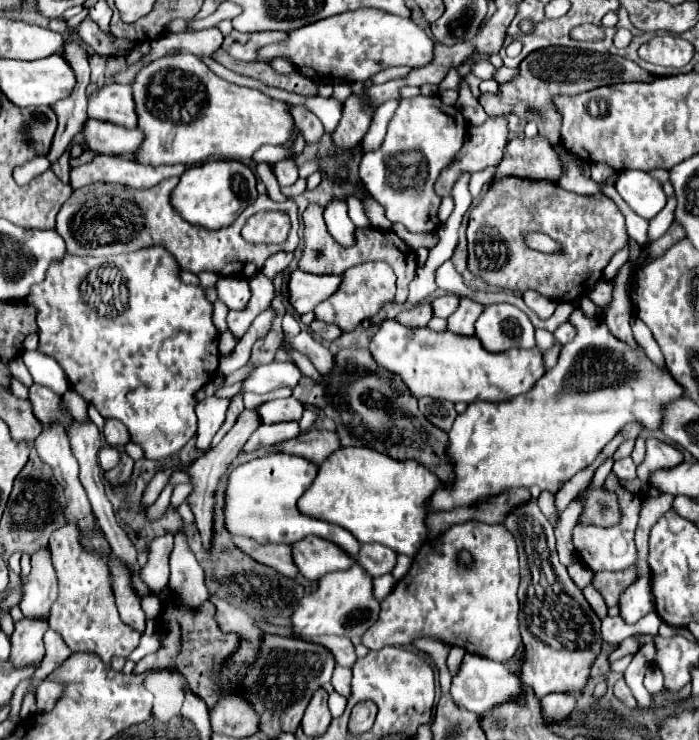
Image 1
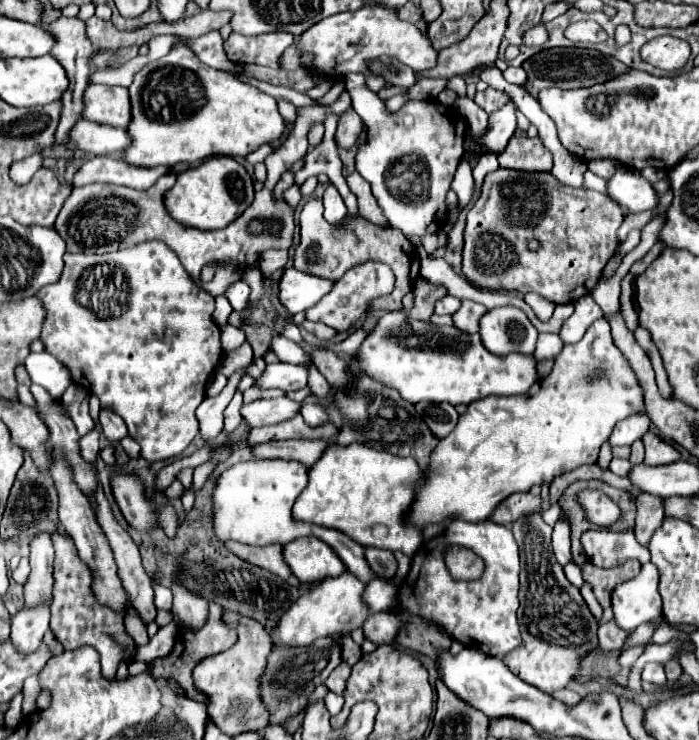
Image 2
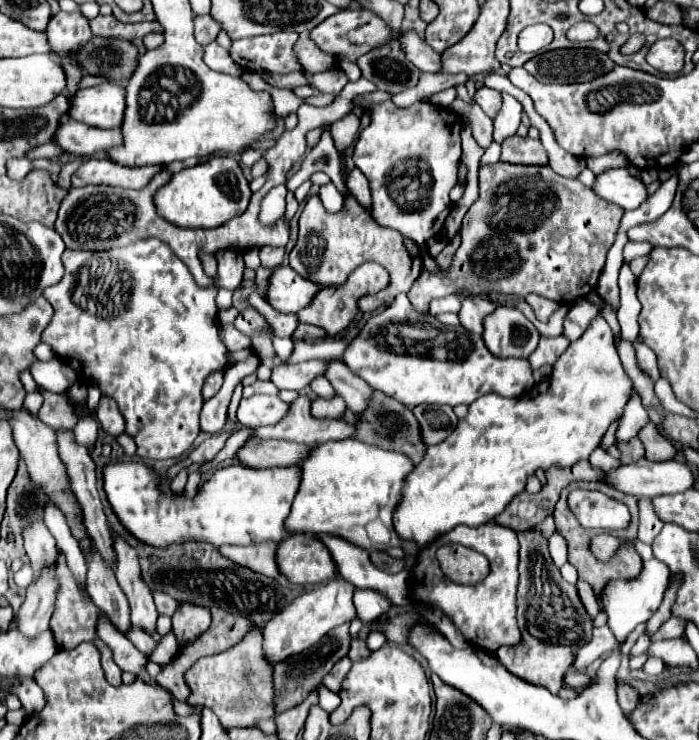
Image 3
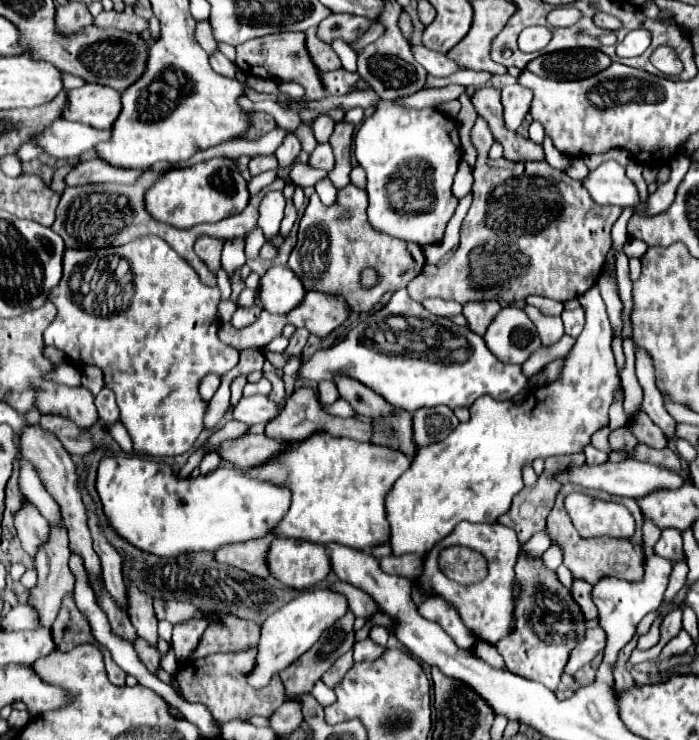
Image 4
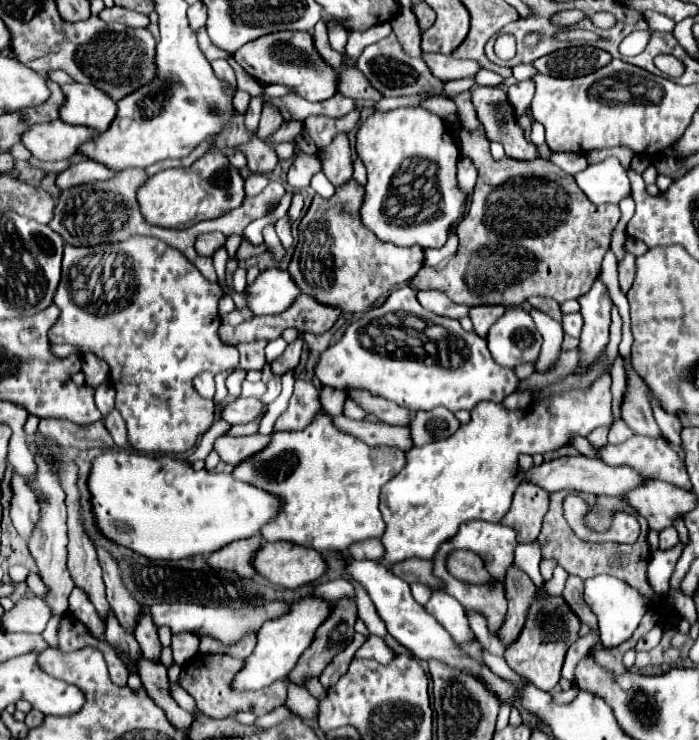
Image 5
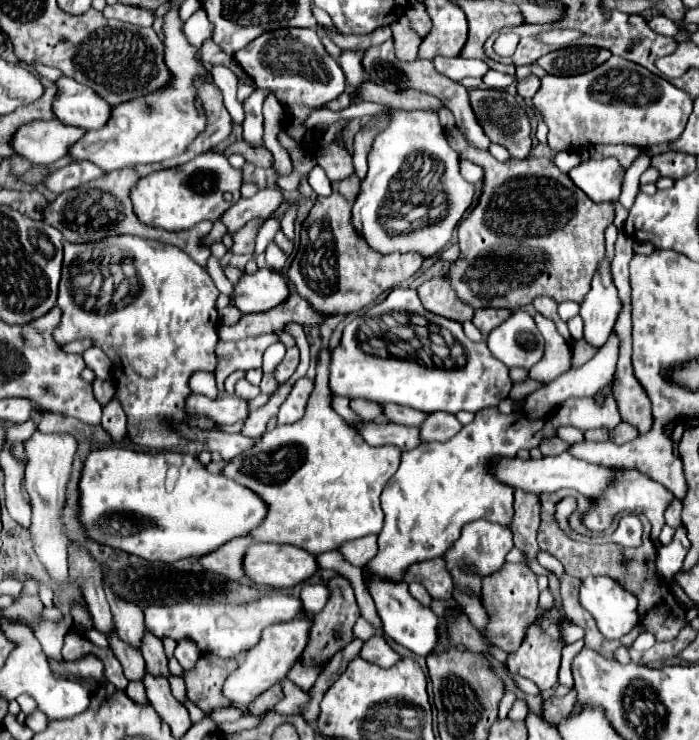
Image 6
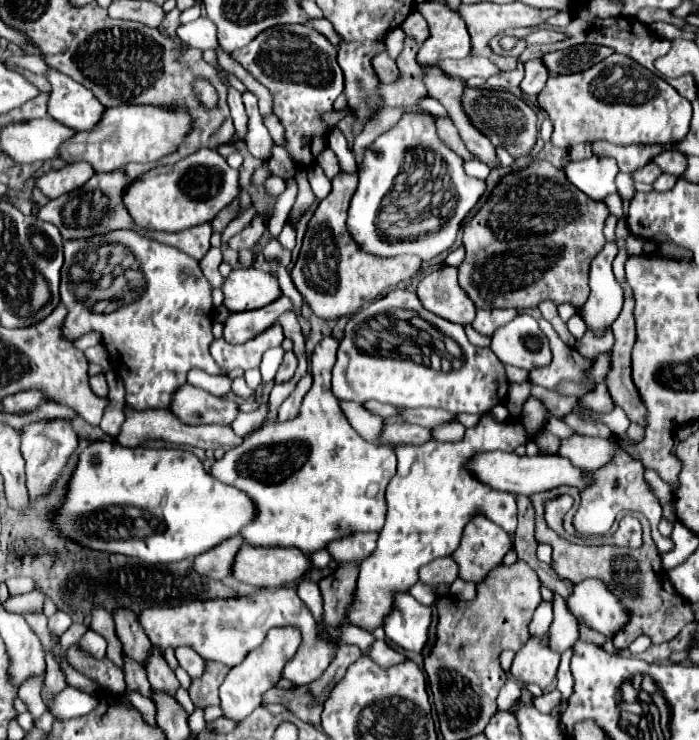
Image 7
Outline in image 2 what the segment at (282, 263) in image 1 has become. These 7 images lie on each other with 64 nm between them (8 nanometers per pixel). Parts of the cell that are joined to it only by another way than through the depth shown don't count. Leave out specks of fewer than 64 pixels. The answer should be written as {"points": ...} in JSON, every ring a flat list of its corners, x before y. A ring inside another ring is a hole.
{"points":[[268,250,266,254,262,254,262,262,260,262,260,272,264,276,282,270,288,262,288,252,286,250]]}

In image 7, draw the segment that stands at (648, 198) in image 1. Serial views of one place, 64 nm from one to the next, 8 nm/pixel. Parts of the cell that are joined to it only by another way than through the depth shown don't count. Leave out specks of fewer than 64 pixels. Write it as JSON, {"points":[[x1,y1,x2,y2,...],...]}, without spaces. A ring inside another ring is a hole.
{"points":[[592,156,588,160,570,162,564,168,564,172,578,190,582,190,586,196,594,200,604,200,608,194,618,192,614,180,620,170,614,158]]}

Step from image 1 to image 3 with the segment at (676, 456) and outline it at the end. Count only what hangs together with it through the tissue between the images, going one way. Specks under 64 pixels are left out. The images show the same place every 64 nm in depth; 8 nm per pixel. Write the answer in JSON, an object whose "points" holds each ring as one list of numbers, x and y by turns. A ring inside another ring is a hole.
{"points":[[654,424,644,426,640,430,638,438,642,440,642,444,646,448,646,460,650,460,650,462,664,462,664,460,672,460,676,456,676,448,672,446,672,442,666,440]]}

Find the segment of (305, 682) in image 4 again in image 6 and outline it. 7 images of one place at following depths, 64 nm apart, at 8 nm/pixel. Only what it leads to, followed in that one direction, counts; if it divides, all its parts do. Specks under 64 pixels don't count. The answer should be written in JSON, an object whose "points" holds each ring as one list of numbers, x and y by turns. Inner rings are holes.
{"points":[[334,576,328,582,328,586,332,588,332,596,330,596,326,608,316,616,316,622,314,622,314,626,310,630,310,642,308,642,308,646,306,646,306,650,304,650,302,658,300,658,304,666,322,666,322,664,326,664,326,660,330,660,338,650,342,650,354,638,352,626,360,618,360,610,358,610,352,586,342,576]]}

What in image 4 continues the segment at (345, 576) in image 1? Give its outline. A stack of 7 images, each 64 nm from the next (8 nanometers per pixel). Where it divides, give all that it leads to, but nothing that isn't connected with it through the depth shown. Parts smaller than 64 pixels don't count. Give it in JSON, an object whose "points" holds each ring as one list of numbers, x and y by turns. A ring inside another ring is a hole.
{"points":[[330,588,324,590,312,590,304,592,292,602,288,602,284,608,276,610,264,624,262,624,262,636,258,644,258,658,256,658,256,670,250,674,250,684,254,688,262,688,270,682,270,676,274,672,284,670,294,660,298,660,300,654,304,654,312,644,318,642,324,630,334,626,344,614,348,612,348,602,344,594,338,594]]}

